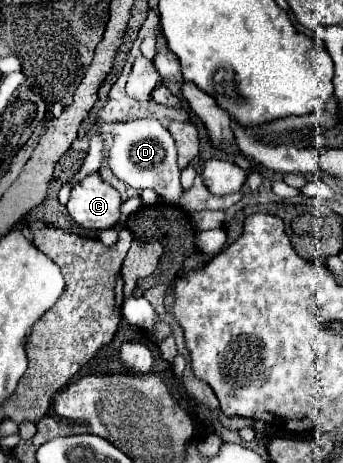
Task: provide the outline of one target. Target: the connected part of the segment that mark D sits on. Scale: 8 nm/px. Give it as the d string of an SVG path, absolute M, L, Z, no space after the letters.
M138 119L132 123L104 125L106 133L114 133L114 145L110 147L108 159L112 173L134 189L152 189L164 203L178 205L184 189L180 185L180 167L176 165L174 139L156 119Z

